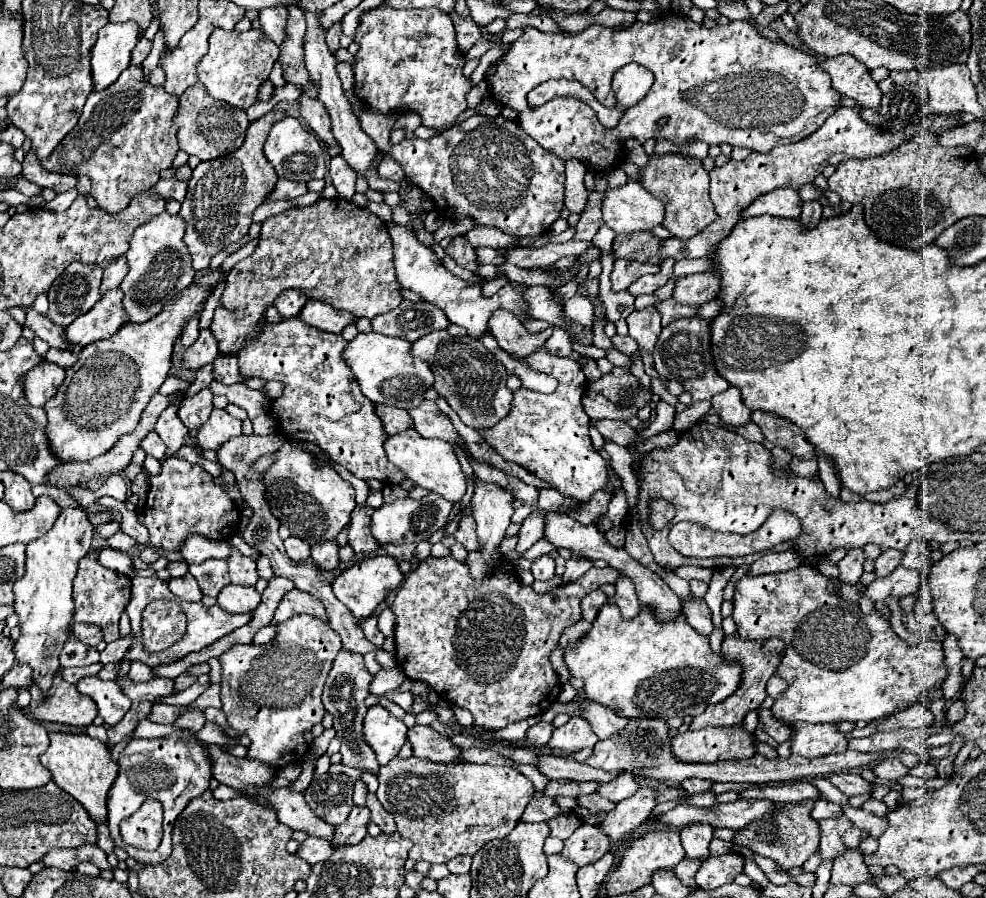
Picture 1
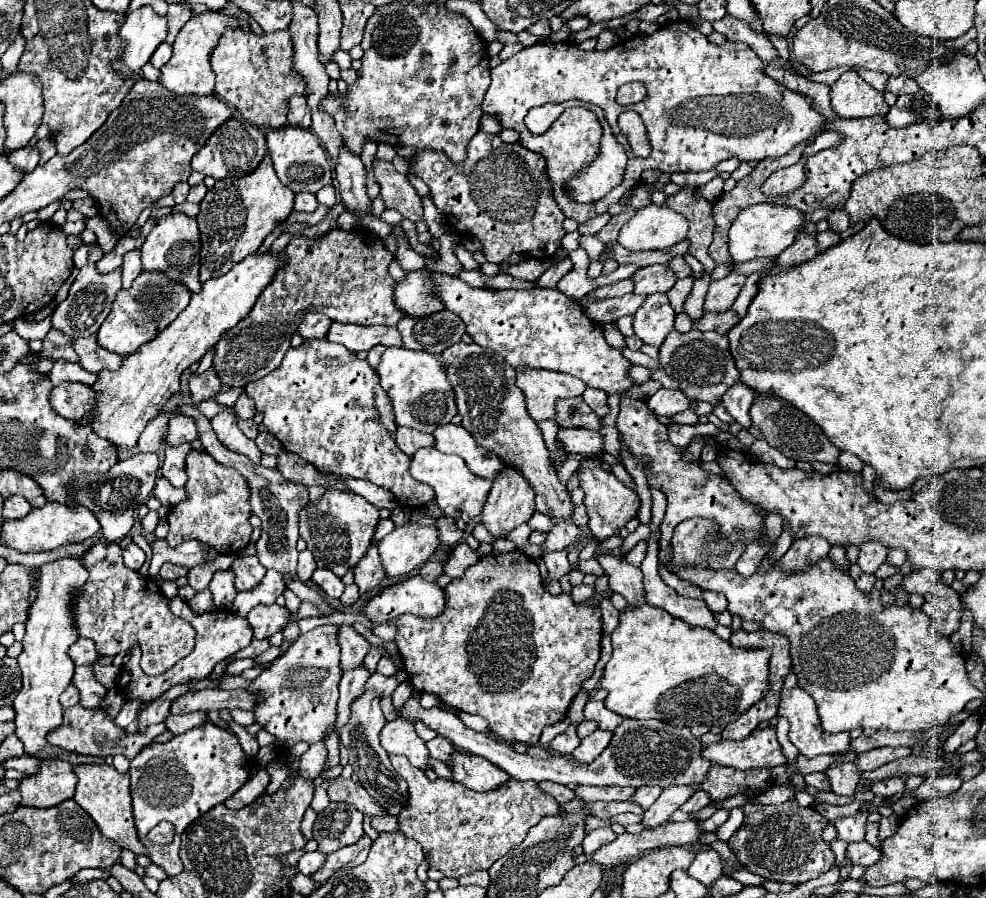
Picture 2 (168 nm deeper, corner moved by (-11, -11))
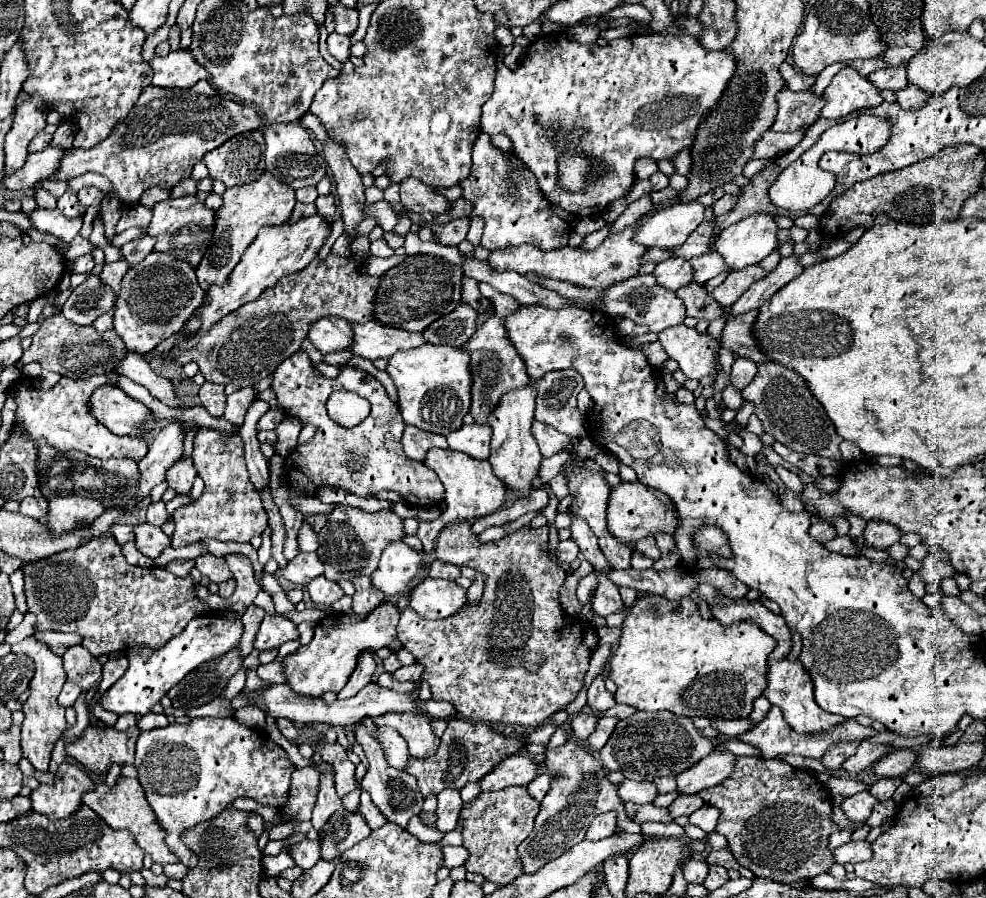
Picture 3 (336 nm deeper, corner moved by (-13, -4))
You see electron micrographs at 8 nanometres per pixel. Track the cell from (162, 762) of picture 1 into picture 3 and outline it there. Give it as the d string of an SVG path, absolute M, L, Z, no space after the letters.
M194 718L186 724L176 722L166 728L142 732L136 742L134 768L138 770L138 780L144 788L146 800L156 816L156 822L166 832L166 846L170 846L170 852L176 854L182 864L192 868L196 866L196 856L192 856L192 852L180 842L180 834L188 826L194 826L206 818L214 818L240 796L250 796L264 806L270 804L280 808L286 802L290 774L296 766L288 760L284 748L276 746L270 738L264 738L262 734L240 724L234 718Z

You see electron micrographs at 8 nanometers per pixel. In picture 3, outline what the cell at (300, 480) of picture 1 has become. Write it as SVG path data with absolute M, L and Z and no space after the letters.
M336 504L336 508L326 516L324 528L318 532L318 558L326 566L324 576L328 580L352 580L358 574L370 576L380 560L382 550L388 542L400 540L404 536L402 518L392 510L366 512L362 508Z

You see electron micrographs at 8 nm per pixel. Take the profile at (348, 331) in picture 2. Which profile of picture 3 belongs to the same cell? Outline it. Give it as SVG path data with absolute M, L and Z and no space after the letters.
M370 320L366 324L352 324L352 330L354 330L354 344L350 346L350 350L368 360L390 358L398 350L408 350L424 344L418 332L406 332L400 328L382 326L376 320Z

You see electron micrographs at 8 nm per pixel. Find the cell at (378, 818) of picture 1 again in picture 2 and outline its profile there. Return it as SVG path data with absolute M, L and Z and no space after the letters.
M338 777L338 781L334 781L328 787L328 797L332 803L340 803L340 801L348 803L364 815L384 815L380 805L376 805L376 801L372 801L368 791L360 783L356 783L354 779Z

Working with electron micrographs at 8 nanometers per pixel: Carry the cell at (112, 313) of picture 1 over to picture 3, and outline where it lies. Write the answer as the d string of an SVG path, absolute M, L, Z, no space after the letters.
M152 252L122 278L122 290L114 306L114 330L124 340L126 350L148 354L162 340L178 334L202 300L204 290L196 282L194 268L188 262Z

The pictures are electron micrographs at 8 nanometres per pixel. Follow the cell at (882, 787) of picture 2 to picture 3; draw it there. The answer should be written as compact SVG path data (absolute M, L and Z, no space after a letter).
M880 778L878 782L874 782L874 784L870 786L870 794L876 796L880 802L884 802L884 800L890 800L890 798L892 798L894 790L896 790L900 784L902 784L902 778Z

